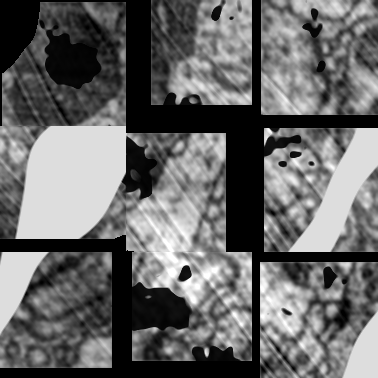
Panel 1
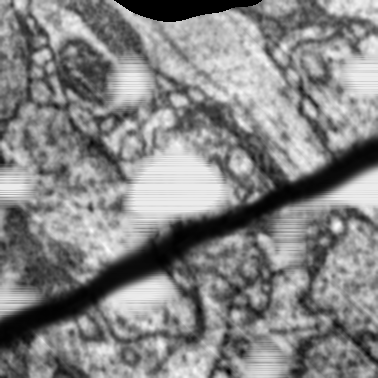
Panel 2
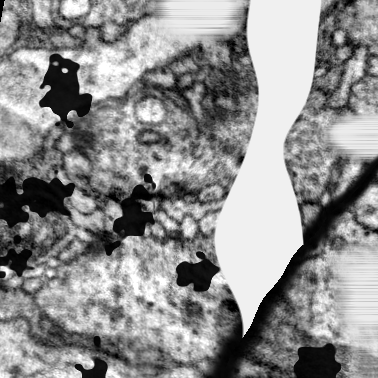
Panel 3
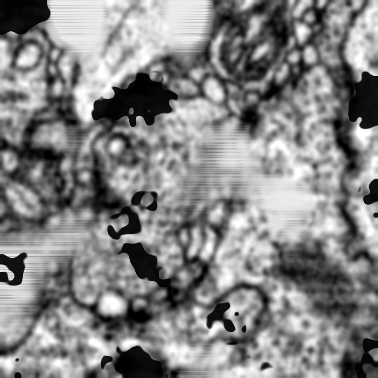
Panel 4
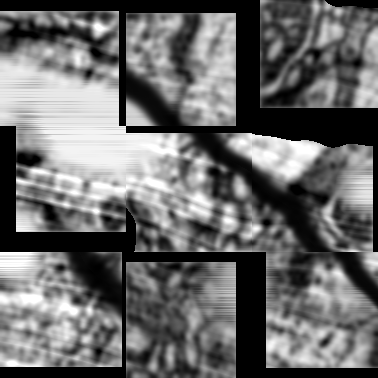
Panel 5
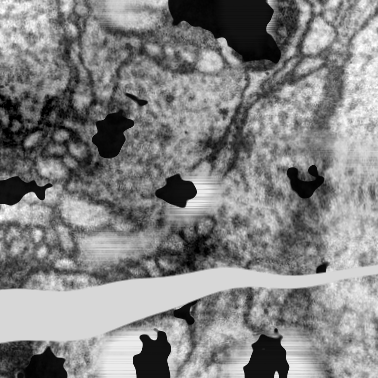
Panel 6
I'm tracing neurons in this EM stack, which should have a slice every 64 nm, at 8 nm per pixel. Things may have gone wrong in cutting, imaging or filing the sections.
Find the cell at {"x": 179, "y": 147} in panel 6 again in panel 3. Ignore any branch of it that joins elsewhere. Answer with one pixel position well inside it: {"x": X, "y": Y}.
{"x": 289, "y": 154}

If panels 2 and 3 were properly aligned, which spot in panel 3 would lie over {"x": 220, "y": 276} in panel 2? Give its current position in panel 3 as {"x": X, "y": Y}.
{"x": 335, "y": 162}

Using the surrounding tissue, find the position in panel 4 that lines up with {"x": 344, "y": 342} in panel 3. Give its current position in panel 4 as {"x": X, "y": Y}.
{"x": 335, "y": 372}

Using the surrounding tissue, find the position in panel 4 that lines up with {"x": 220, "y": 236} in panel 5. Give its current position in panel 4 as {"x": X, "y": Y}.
{"x": 68, "y": 135}

